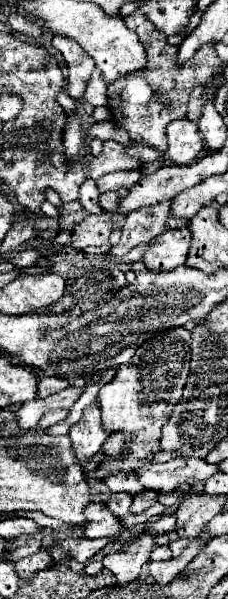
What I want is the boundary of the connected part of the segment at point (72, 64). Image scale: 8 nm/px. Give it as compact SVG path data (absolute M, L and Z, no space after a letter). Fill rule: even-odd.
M54 35L52 45L62 53L64 61L68 65L68 93L70 93L70 97L80 99L84 95L86 83L94 71L94 59L90 55L86 55L86 51L82 51L82 47L68 37Z

